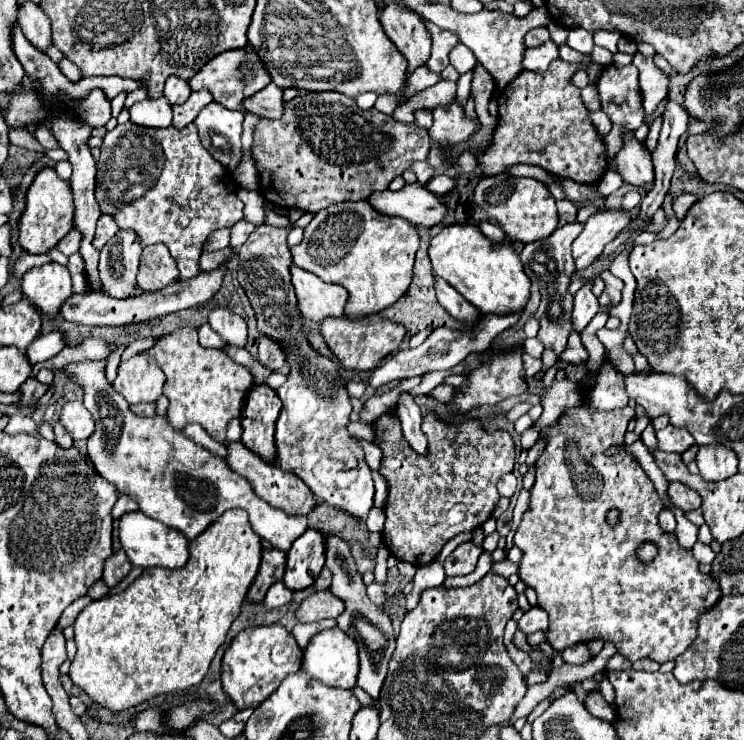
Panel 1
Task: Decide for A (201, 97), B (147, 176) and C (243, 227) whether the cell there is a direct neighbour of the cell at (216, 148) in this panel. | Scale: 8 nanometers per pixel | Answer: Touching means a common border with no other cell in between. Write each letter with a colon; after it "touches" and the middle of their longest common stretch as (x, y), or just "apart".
A: touches (200, 110)
B: touches (208, 151)
C: apart

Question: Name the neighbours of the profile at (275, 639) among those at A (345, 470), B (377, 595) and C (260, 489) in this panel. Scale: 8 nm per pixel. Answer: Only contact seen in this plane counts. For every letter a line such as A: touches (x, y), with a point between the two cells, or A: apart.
A: apart
B: apart
C: apart

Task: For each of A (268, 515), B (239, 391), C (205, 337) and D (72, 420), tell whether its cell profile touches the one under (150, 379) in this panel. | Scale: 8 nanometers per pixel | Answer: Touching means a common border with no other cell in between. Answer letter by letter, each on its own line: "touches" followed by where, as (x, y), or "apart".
A: touches (120, 395)
B: touches (159, 367)
C: apart
D: apart

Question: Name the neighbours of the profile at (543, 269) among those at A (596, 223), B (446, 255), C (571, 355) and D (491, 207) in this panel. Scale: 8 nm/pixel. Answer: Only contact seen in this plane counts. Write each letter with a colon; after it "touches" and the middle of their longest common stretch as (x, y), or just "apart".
A: touches (571, 247)
B: touches (523, 267)
C: touches (566, 344)
D: touches (541, 239)

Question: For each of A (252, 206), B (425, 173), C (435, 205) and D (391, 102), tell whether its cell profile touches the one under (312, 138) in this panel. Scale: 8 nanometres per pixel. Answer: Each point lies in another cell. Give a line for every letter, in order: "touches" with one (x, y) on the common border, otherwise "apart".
A: touches (262, 195)
B: touches (416, 161)
C: touches (376, 191)
D: touches (382, 112)

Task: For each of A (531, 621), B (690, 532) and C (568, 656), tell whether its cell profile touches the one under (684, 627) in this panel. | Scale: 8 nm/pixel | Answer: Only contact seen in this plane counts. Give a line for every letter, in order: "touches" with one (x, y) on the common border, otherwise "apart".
A: touches (547, 615)
B: touches (679, 544)
C: touches (573, 644)

